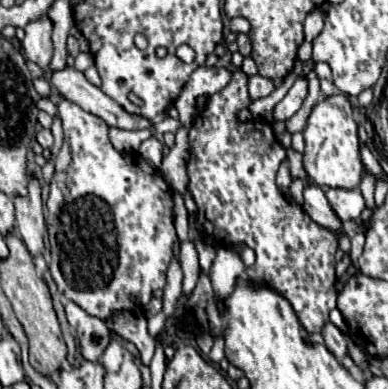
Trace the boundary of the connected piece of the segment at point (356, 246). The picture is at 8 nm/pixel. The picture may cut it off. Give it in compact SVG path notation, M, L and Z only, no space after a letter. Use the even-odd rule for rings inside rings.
M357 231L357 235L351 239L351 261L353 263L359 259L363 245L365 245L365 235L363 235L363 231Z

